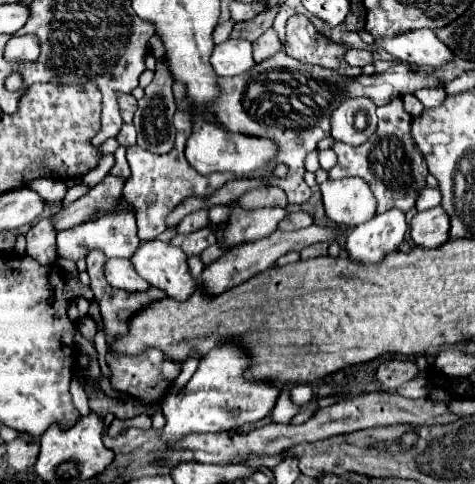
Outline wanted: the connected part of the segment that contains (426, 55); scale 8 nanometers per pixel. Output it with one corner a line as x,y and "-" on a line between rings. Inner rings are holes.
409,30
395,38
375,38
375,44
391,56
415,66
441,66
453,58
451,50
433,34
433,30

